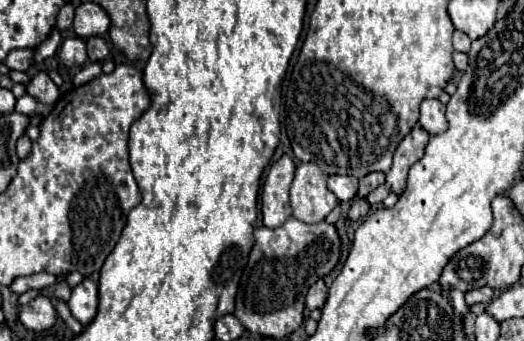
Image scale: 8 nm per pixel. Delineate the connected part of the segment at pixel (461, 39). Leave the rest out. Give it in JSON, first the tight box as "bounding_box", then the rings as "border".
{"bounding_box":[453,31,471,53],"border":[[[455,31],[455,33],[453,33],[453,47],[455,47],[457,51],[467,53],[469,47],[471,47],[471,39],[469,39],[463,31]]]}

